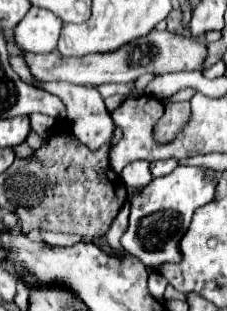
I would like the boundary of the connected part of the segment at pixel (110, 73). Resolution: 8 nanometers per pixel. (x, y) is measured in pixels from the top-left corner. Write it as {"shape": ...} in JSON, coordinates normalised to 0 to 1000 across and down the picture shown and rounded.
{"shape":[[[674,96],[648,116],[621,116],[568,148],[542,148],[507,174],[383,174],[357,186],[269,186],[251,161],[216,174],[110,174],[93,167],[128,232],[163,257],[269,257],[313,270],[357,270],[392,283],[427,283],[445,270],[551,270],[604,257],[621,238],[727,238],[727,232],[789,232],[789,225],[885,225],[903,193],[903,148],[877,141],[859,122],[771,116],[753,103]]]}

